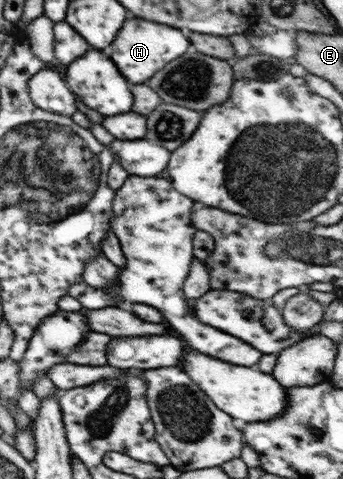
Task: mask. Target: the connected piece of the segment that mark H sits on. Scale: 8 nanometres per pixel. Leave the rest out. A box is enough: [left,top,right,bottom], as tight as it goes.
[103,17,189,83]

